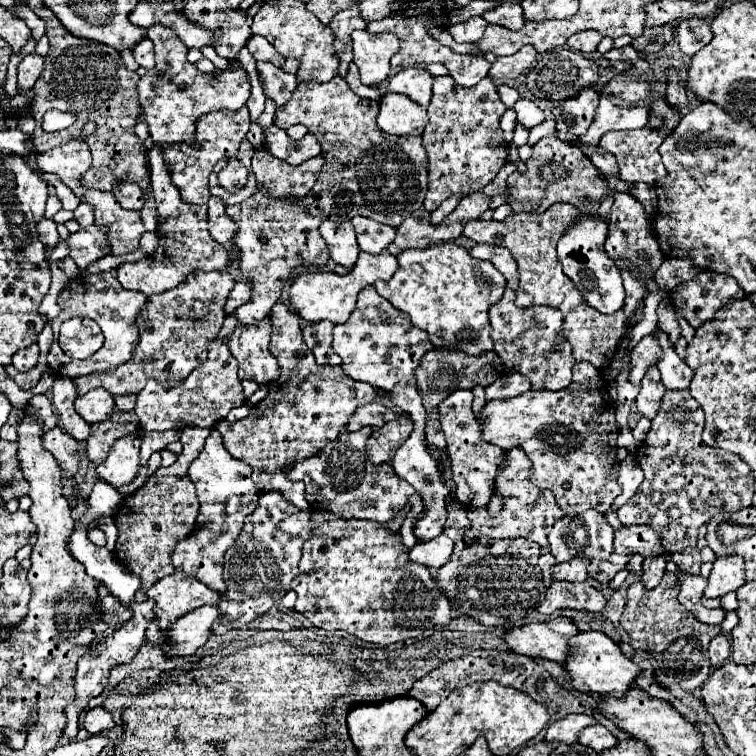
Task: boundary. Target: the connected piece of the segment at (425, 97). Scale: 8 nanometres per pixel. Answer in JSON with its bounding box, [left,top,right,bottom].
[388,67,432,105]

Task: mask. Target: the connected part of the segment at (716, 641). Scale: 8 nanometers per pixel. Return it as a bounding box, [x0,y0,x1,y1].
[710,635,730,667]

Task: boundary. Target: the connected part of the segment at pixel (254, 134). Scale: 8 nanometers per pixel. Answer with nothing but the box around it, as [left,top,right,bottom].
[247,122,263,149]

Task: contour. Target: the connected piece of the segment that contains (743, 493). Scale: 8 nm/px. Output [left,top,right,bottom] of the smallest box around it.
[616,391,752,553]

